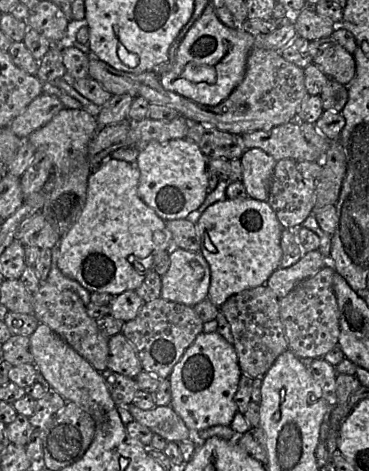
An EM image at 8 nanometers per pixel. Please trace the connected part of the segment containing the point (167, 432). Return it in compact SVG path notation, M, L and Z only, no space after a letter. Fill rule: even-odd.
M130 403L127 409L135 421L148 427L154 434L160 435L168 442L180 443L190 437L190 429L170 405L142 410Z

